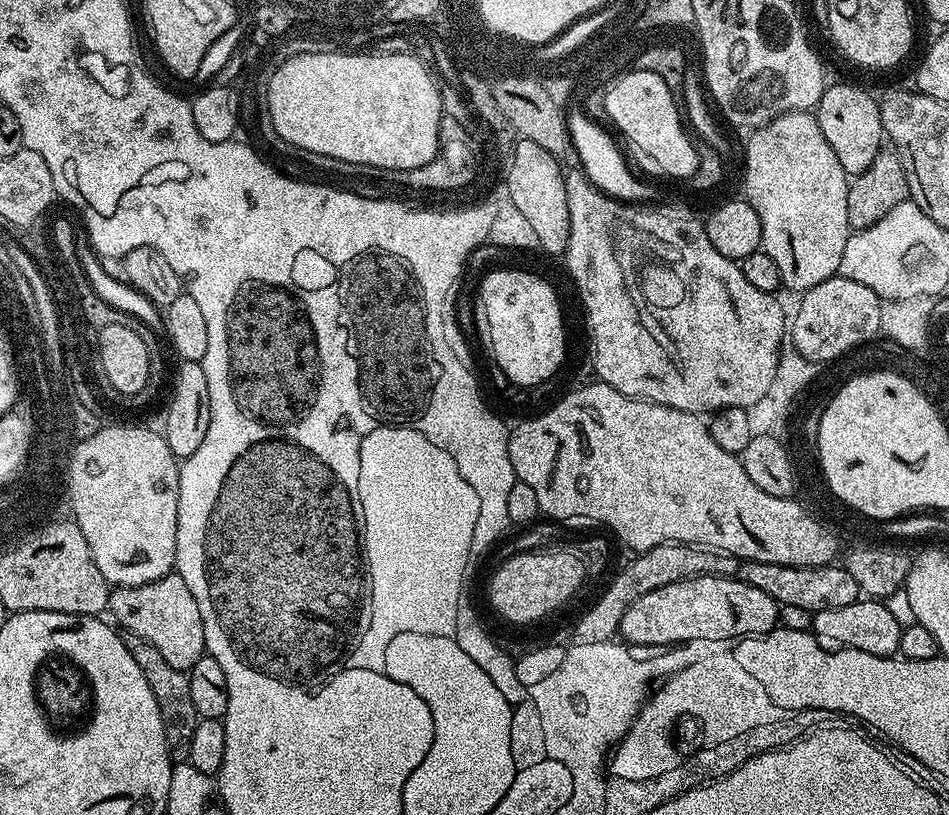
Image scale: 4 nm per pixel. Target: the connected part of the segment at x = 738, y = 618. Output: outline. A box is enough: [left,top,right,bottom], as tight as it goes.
[619,576,778,646]

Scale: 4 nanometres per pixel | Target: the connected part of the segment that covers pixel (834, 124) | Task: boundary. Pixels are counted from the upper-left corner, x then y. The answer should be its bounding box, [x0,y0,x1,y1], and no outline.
[814,84,886,177]

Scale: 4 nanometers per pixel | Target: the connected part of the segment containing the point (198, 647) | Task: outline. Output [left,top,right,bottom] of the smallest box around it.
[108,574,206,672]

